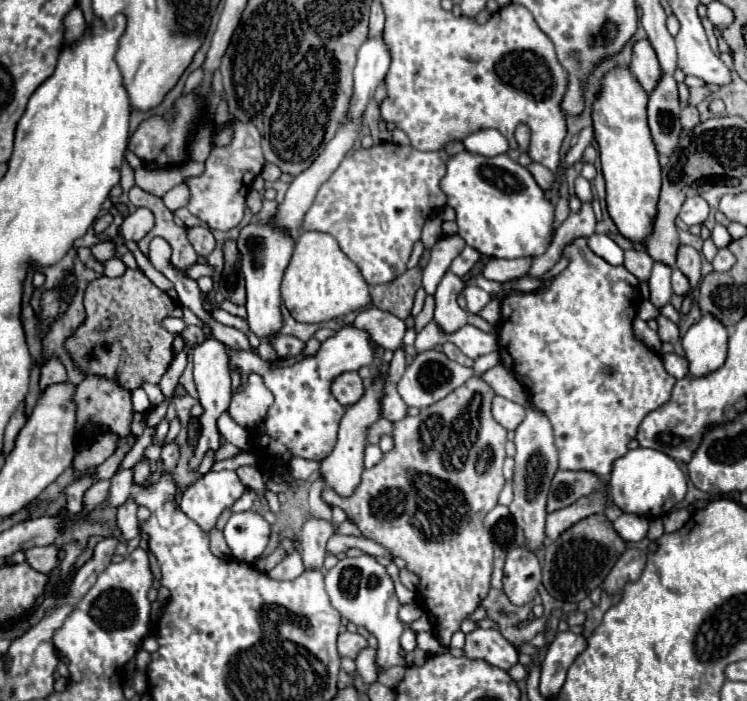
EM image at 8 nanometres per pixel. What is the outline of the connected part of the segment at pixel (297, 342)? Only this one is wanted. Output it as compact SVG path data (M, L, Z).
M277 335L269 343L275 347L279 357L283 357L283 359L293 359L293 357L301 355L301 351L305 349L305 343L301 339L291 337L291 335Z

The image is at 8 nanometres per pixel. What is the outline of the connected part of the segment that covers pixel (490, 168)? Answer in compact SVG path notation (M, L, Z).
M467 151L455 155L447 163L447 175L441 179L441 189L447 195L447 205L457 213L459 237L481 255L517 259L539 257L547 251L553 239L555 203L545 199L527 167L511 161L507 155L483 157Z

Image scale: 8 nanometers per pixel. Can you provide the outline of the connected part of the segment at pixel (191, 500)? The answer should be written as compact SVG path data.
M209 471L195 481L181 499L181 509L205 531L215 527L225 507L231 507L245 493L245 485L233 471Z

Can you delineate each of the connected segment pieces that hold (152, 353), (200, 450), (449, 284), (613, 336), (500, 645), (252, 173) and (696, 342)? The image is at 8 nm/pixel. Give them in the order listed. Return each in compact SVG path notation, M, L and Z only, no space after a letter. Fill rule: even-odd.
M127 269L115 279L103 275L91 281L83 301L87 319L65 345L79 371L85 375L95 373L105 375L107 379L117 379L121 387L131 391L143 381L159 383L173 361L171 343L175 339L173 333L163 329L161 321L167 315L183 317L181 305L155 287L141 269Z
M209 337L205 343L201 343L195 349L189 349L189 353L193 355L193 363L195 363L195 383L197 383L197 391L199 391L199 403L203 405L205 413L199 417L201 423L201 437L197 441L197 449L195 455L191 459L191 467L197 467L205 455L207 449L219 449L221 447L221 435L215 427L217 417L227 411L227 403L231 401L231 369L229 369L229 355L227 355L227 345Z
M447 271L443 275L435 291L435 323L443 327L445 333L455 333L459 327L467 324L491 333L491 325L487 321L483 321L473 313L467 313L457 305L457 297L463 291L463 287L465 287L463 279L457 277L455 273Z
M579 239L579 243L571 243L571 247L567 247L567 251L565 251L565 257L569 257L571 263L567 265L565 271L561 271L555 277L555 281L549 285L547 291L511 293L503 299L501 319L499 319L499 351L501 351L503 365L507 365L517 377L523 379L523 387L529 393L529 399L537 407L543 407L543 413L549 417L549 421L553 425L553 431L555 431L555 445L559 449L559 469L591 471L591 473L599 475L601 479L605 479L605 475L609 475L611 469L613 469L613 461L617 461L619 457L623 457L627 453L627 445L635 437L643 415L647 415L649 411L667 403L667 399L671 397L671 389L673 389L677 379L665 371L665 367L661 363L661 357L657 353L653 353L649 347L645 347L639 339L635 339L635 335L631 331L631 323L633 323L633 319L637 315L637 309L641 305L639 281L635 279L635 275L631 275L625 267L613 267L605 259L599 259L597 255L591 255L591 251L587 251L587 239ZM607 367L613 369L613 375L605 373Z
M475 629L469 633L463 651L469 659L483 659L505 671L515 665L513 645L495 629Z
M239 121L233 127L235 127L233 143L227 147L213 147L209 159L205 161L205 173L189 179L191 199L187 209L197 219L207 223L211 229L219 229L219 231L229 231L241 223L249 187L265 165L259 131L251 123L239 123Z
M705 313L683 337L683 349L685 349L685 357L689 359L689 369L693 377L703 377L709 375L711 371L719 369L725 359L727 359L727 327L711 313Z

